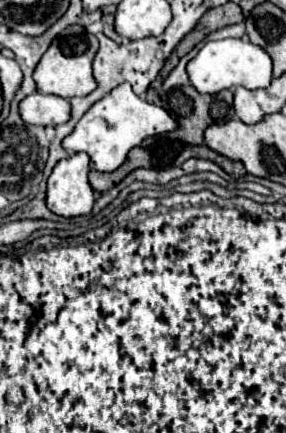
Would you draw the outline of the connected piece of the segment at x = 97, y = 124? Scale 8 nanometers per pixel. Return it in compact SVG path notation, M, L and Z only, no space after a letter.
M120 83L118 87L114 87L108 95L98 99L84 113L84 117L76 123L74 131L64 137L62 147L66 151L74 151L74 153L78 153L78 151L88 153L90 155L90 169L108 173L108 171L116 171L126 161L128 151L132 147L140 145L146 137L174 131L176 127L178 127L178 123L162 107L140 99L132 91L130 83Z

